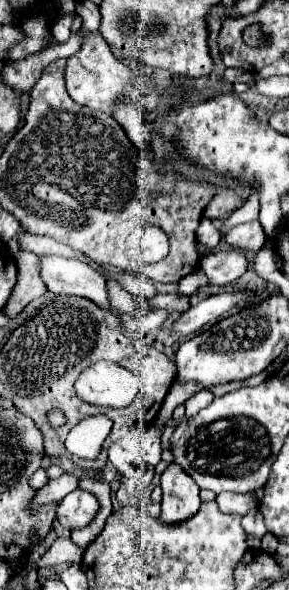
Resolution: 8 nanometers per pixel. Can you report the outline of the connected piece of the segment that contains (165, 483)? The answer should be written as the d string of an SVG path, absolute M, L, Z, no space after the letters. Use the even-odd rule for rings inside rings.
M169 464L169 468L161 476L163 500L161 500L161 516L159 520L165 524L179 524L187 518L193 518L199 512L201 498L199 486L191 482L189 474L179 470L177 464Z

